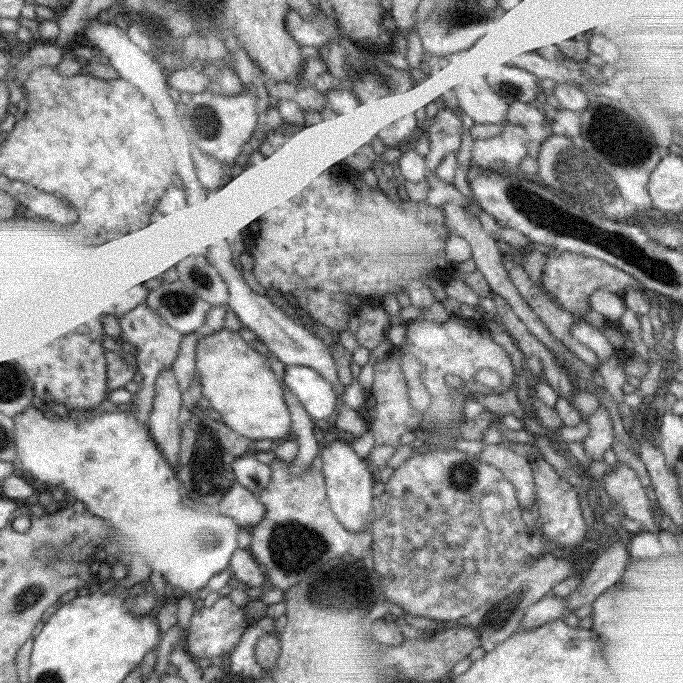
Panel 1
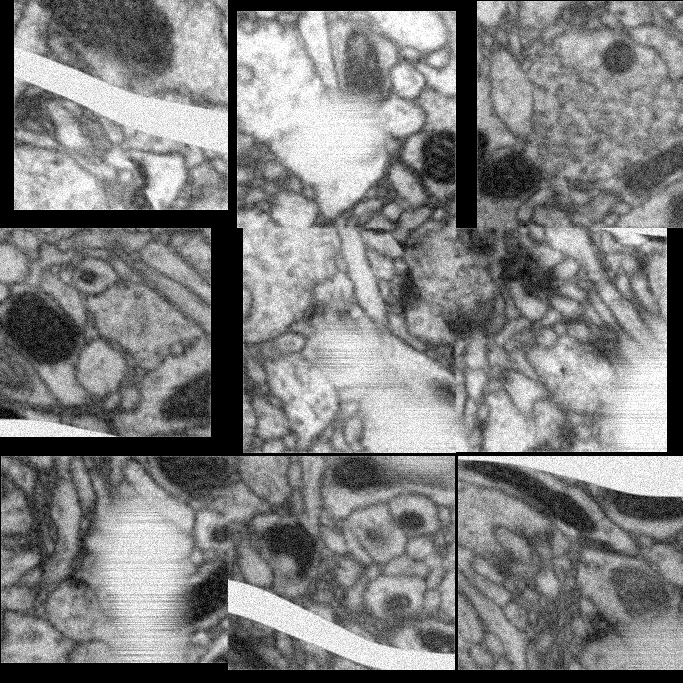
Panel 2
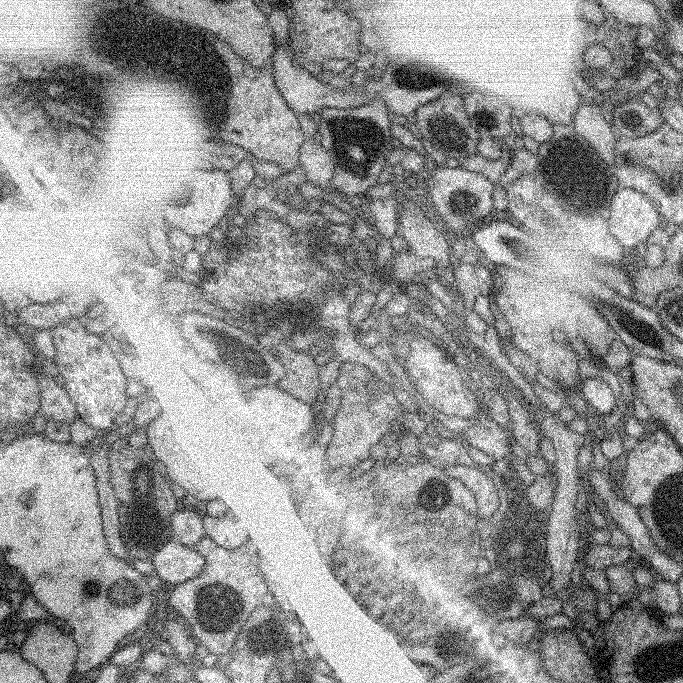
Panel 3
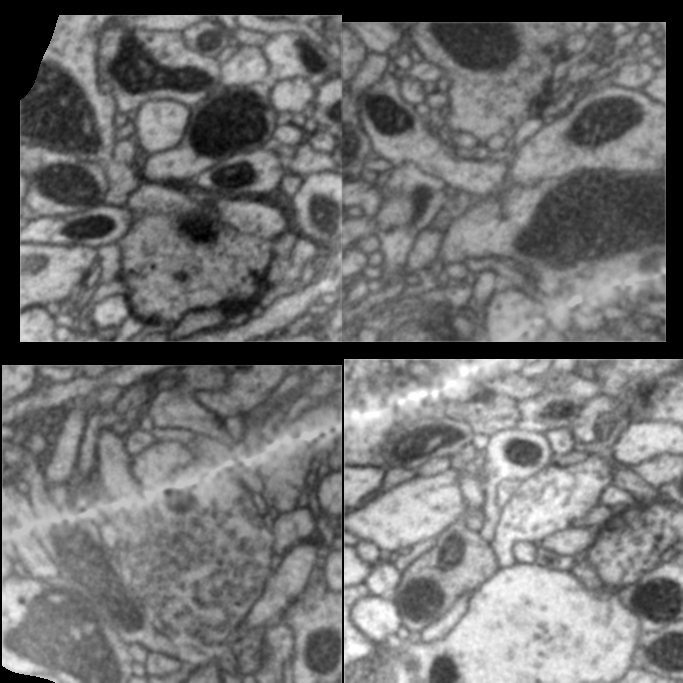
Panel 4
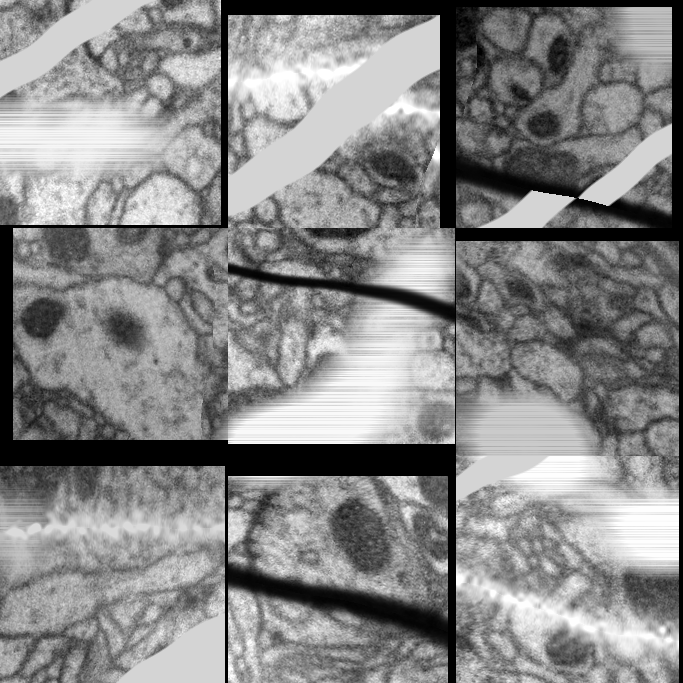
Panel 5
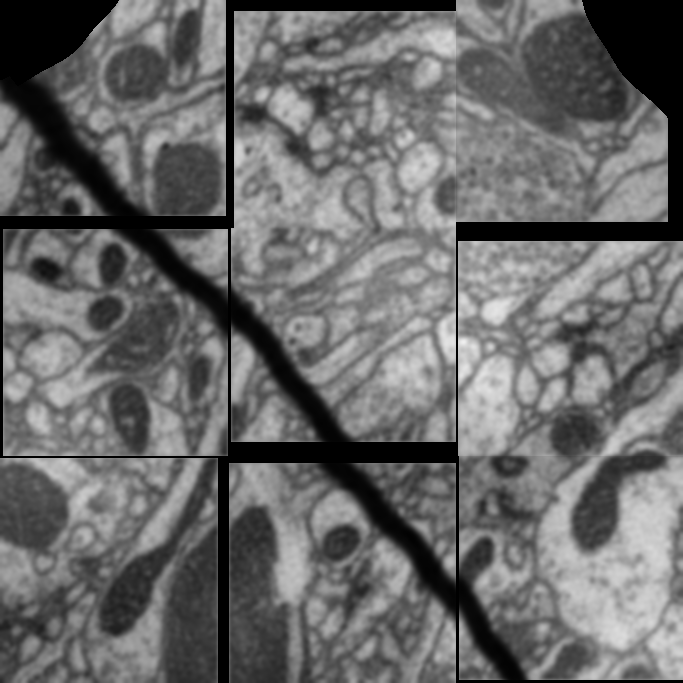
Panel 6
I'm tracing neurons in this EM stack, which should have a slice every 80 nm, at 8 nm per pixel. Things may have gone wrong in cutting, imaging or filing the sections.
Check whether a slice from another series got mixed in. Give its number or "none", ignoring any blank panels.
none

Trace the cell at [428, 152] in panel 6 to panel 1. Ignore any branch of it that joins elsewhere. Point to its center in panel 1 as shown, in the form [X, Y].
[516, 470]

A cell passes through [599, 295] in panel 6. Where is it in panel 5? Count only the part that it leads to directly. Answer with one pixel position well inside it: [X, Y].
[127, 612]

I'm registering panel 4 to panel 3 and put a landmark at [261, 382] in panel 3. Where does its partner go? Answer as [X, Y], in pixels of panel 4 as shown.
[386, 464]

